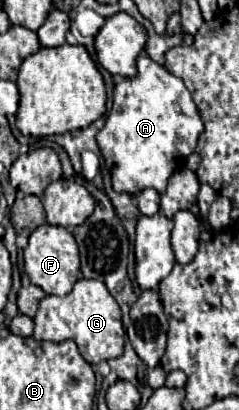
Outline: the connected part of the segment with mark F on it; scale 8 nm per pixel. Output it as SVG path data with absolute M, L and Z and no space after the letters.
M39 226L31 236L29 244L25 248L25 272L31 280L31 284L43 288L47 294L65 296L73 290L73 284L81 278L79 270L79 250L73 234L69 234L61 226Z

